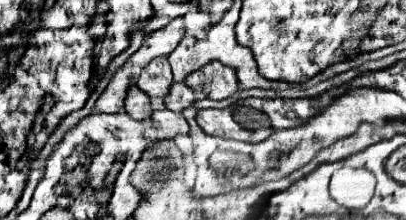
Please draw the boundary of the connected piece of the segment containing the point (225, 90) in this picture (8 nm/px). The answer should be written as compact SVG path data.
M216 63L202 67L198 73L186 77L186 85L202 91L208 99L228 99L236 93L236 77L216 77Z

